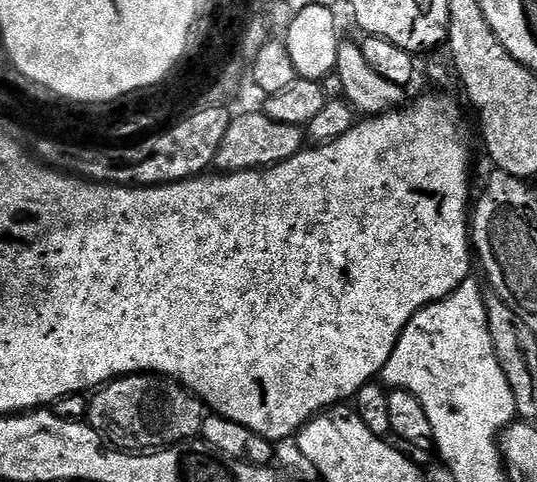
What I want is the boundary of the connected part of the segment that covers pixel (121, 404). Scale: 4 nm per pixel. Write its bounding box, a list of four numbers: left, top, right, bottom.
[85,373,204,455]

